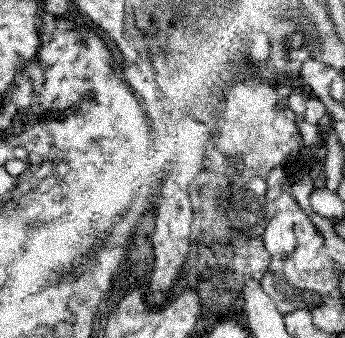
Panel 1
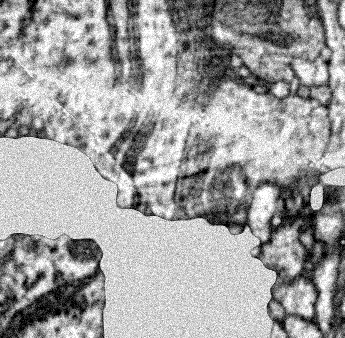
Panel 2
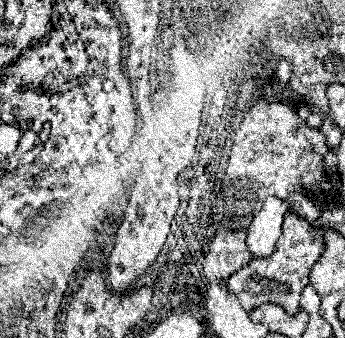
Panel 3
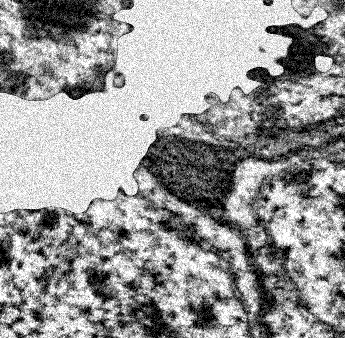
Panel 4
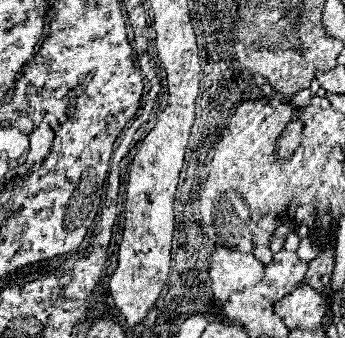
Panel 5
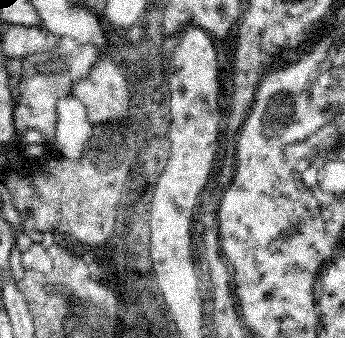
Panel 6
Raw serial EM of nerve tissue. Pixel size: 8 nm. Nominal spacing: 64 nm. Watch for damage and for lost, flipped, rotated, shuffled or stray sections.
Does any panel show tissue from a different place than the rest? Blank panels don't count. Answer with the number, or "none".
4

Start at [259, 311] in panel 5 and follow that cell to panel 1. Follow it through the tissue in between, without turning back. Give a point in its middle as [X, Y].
[310, 281]

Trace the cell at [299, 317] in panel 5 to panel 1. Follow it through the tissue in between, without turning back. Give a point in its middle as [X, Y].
[300, 325]

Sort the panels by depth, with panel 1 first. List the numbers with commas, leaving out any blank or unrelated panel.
1, 3, 6, 2, 5

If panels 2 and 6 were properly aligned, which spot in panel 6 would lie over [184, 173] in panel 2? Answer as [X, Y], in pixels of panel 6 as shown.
[158, 162]

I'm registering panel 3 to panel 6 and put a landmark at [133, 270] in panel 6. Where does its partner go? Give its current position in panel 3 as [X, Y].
[235, 70]

